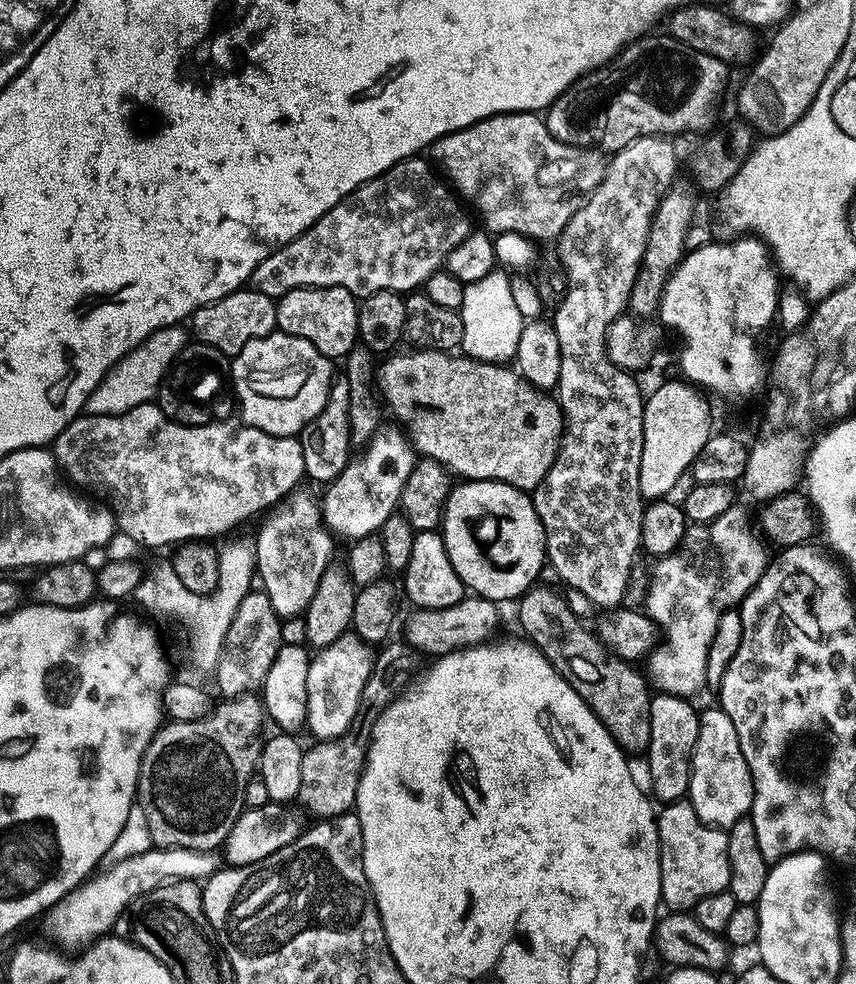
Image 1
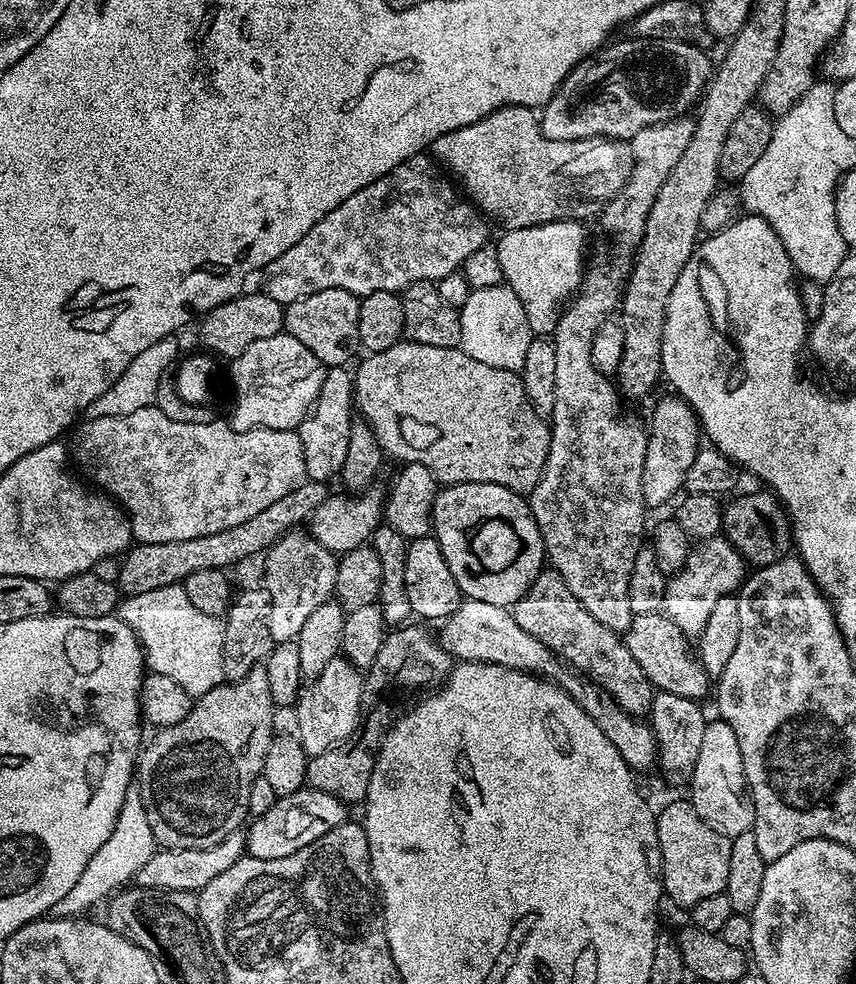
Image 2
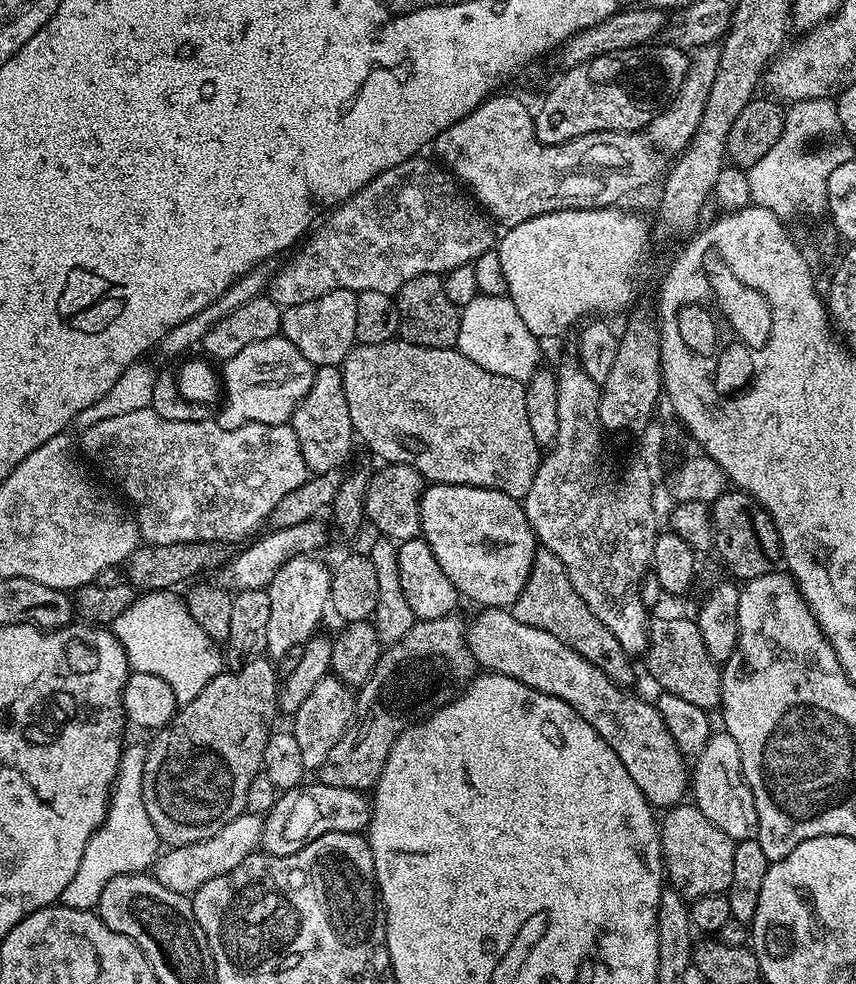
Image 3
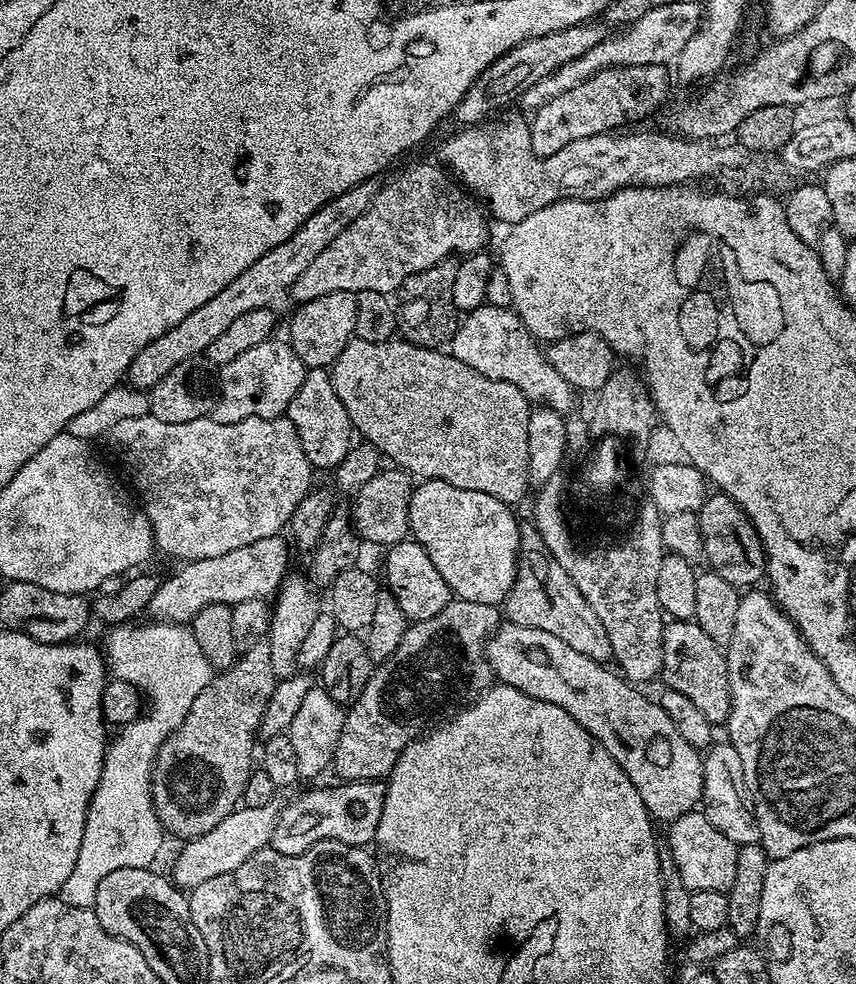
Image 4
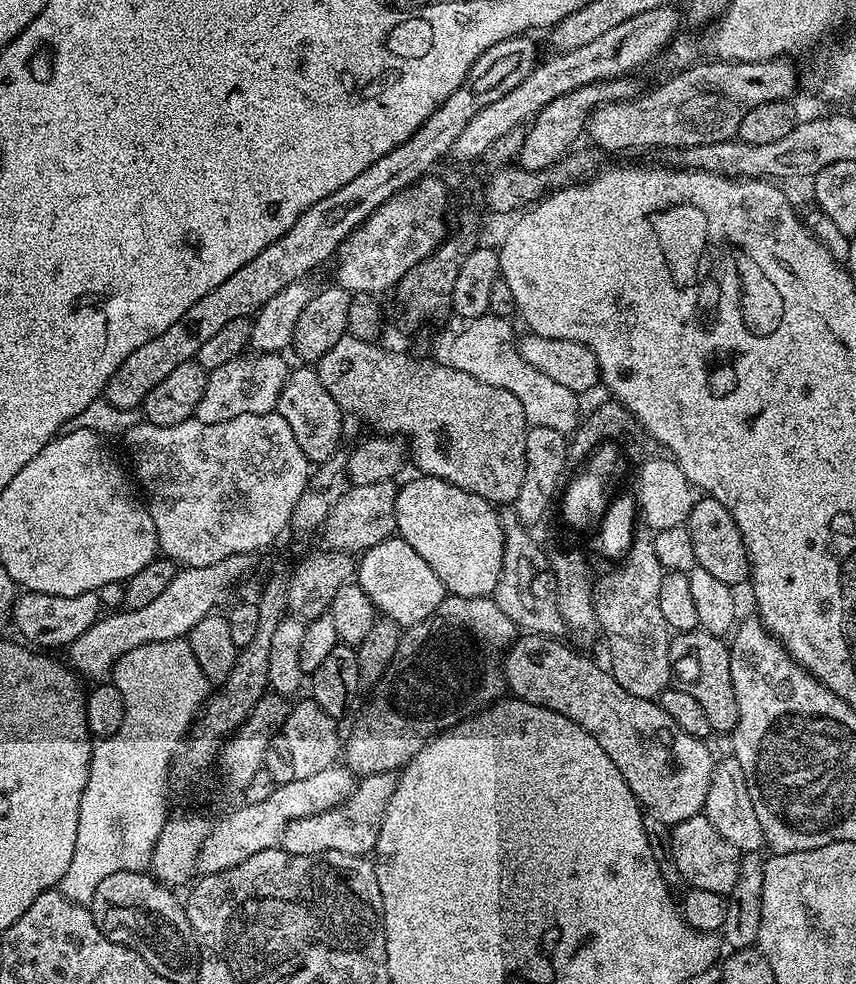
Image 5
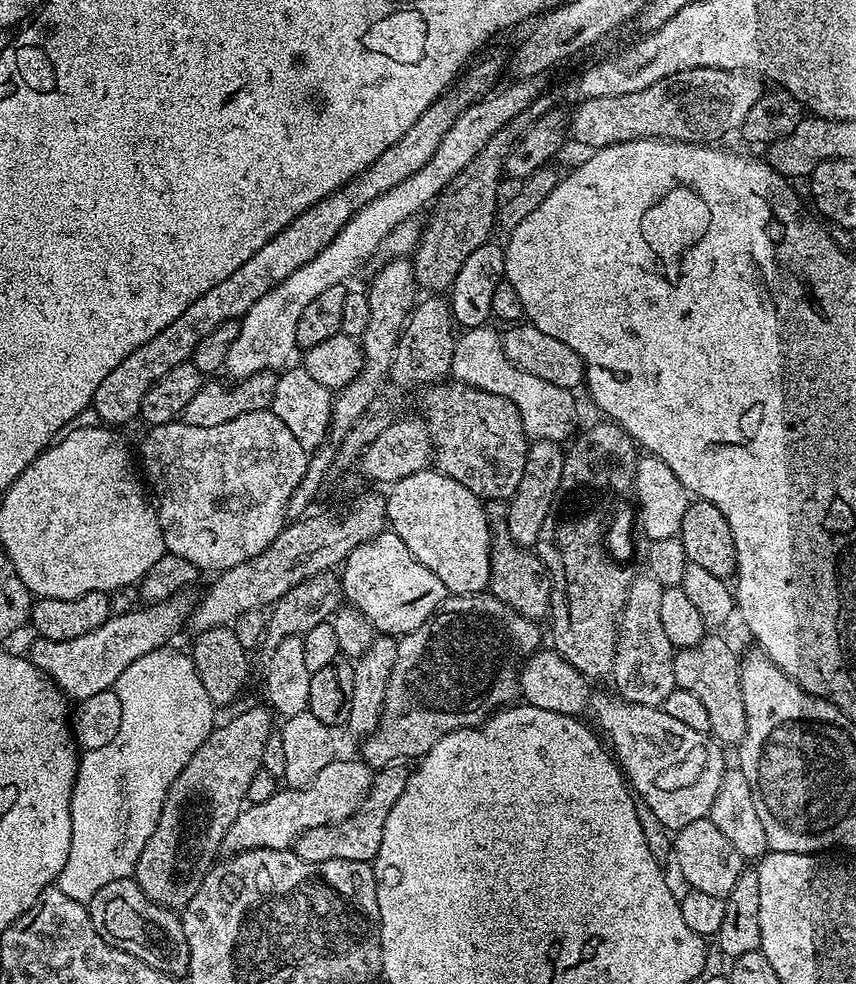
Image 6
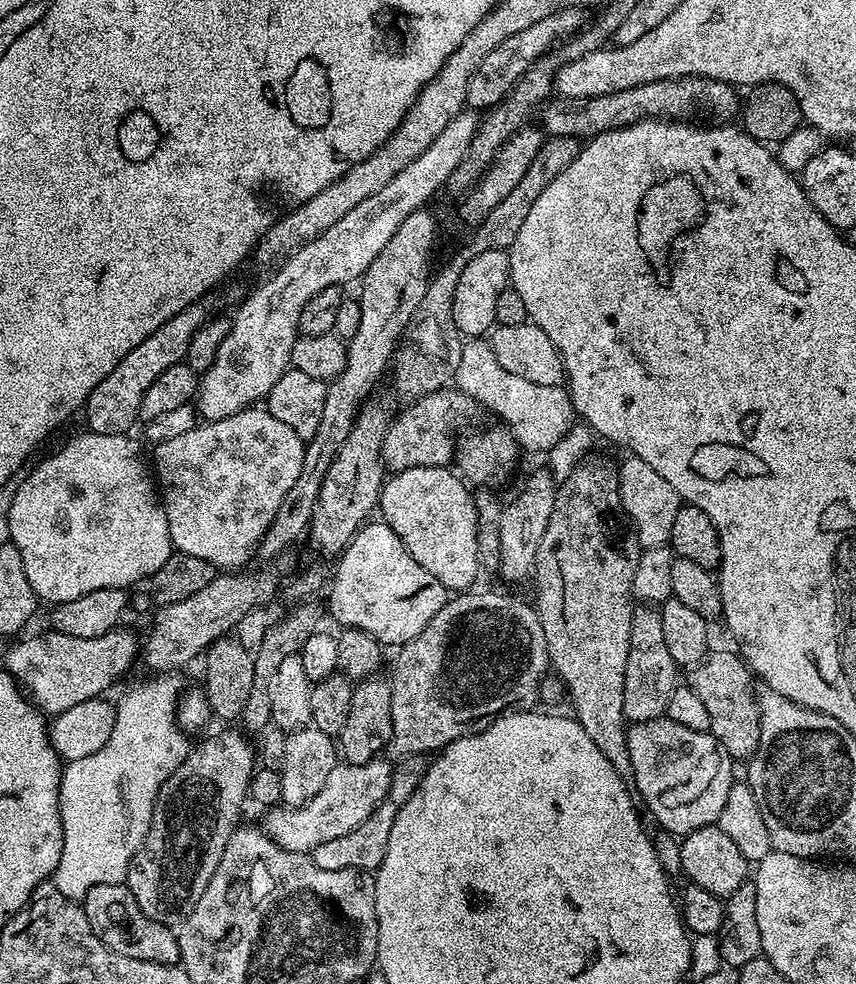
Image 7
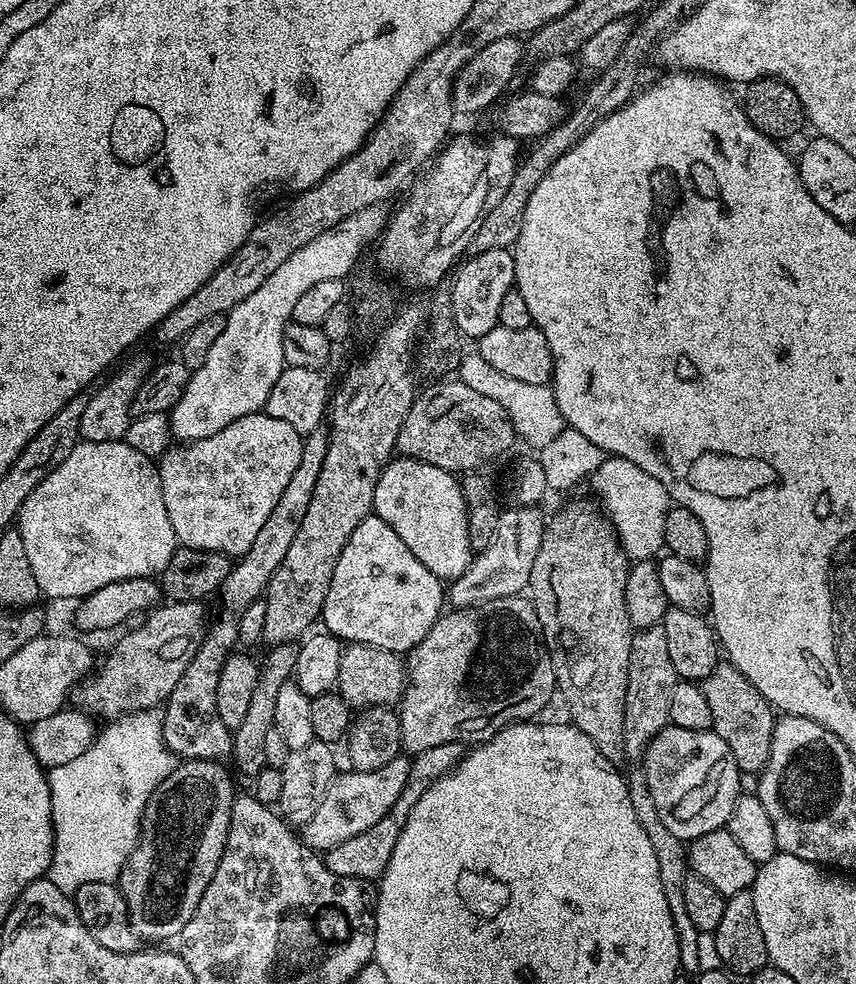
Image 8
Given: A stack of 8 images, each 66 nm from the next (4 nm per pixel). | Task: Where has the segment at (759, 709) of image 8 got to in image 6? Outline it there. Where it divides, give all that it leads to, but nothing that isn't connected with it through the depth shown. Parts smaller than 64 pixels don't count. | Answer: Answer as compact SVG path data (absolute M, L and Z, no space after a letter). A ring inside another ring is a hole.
M708 634L700 643L679 649L673 655L674 678L677 688L690 690L706 706L710 714L708 732L721 745L739 745L746 734L746 706L742 703L742 682L740 681L740 656L720 634Z

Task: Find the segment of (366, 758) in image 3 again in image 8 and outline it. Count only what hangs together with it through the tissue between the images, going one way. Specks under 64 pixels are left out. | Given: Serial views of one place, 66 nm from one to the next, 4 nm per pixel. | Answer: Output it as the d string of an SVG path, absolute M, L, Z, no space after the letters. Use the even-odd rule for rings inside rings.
M527 595L494 598L474 608L445 611L430 626L430 634L406 656L404 695L398 701L402 748L415 754L430 746L488 740L515 720L536 716L557 691L554 669L538 615Z

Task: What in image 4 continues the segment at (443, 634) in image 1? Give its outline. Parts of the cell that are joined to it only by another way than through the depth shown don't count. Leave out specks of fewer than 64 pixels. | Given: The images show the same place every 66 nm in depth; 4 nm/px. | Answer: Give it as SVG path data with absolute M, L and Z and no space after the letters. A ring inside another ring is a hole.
M511 622L501 623L487 637L484 652L492 667L492 675L499 683L514 686L514 690L522 690L522 694L530 694L530 698L562 706L562 710L566 710L566 714L570 714L578 726L587 730L604 747L606 754L610 754L610 758L622 766L626 778L634 782L634 790L638 790L653 821L674 821L701 803L704 795L704 762L701 753L690 746L682 734L678 734L678 726L670 714L662 710L659 702L653 697L651 700L643 696L636 689L639 687L625 680L619 671L613 670L607 663L586 658L586 654L578 654L578 650L566 646L562 638L554 638L554 634L546 630L534 630L530 626L518 626Z

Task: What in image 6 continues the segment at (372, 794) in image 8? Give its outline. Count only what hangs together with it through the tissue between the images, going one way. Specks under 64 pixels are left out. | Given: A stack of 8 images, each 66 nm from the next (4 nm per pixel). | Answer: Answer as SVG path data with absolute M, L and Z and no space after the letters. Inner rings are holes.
M334 758L326 765L318 778L305 788L285 787L276 791L266 802L248 804L234 818L230 830L226 830L223 851L228 854L249 852L255 848L270 850L288 850L306 830L318 826L337 824L350 818L362 806L372 788L373 769L363 759L340 760Z

